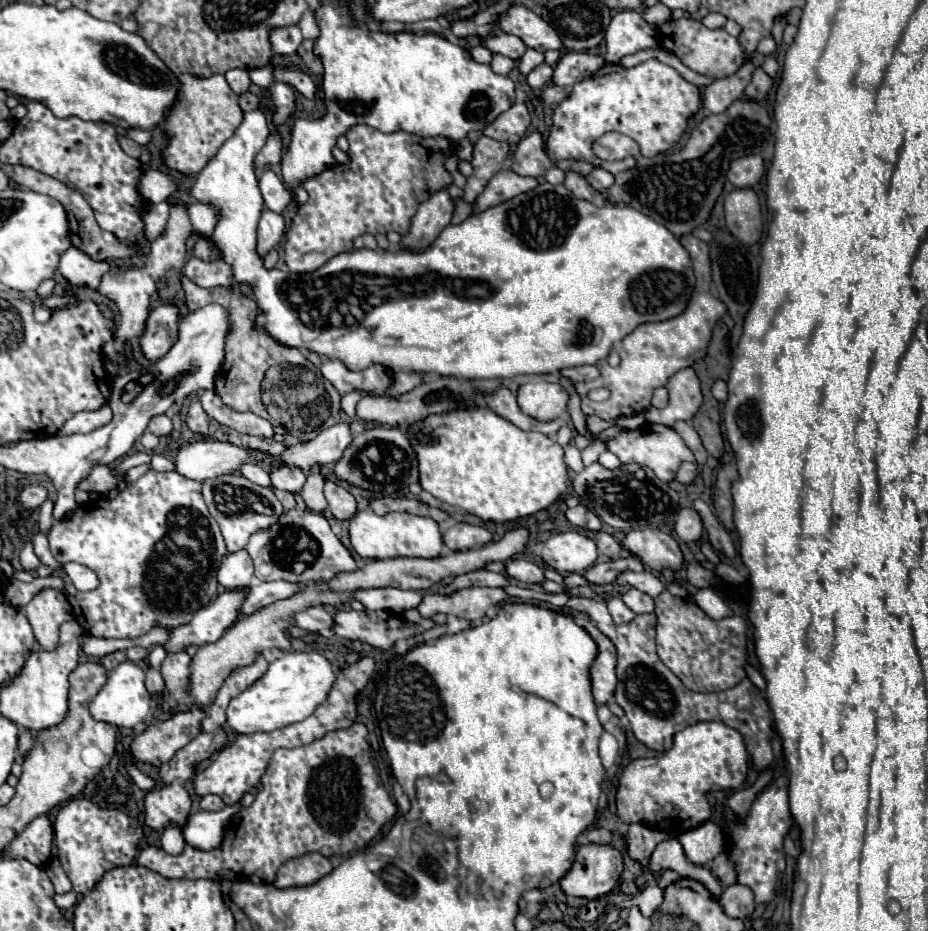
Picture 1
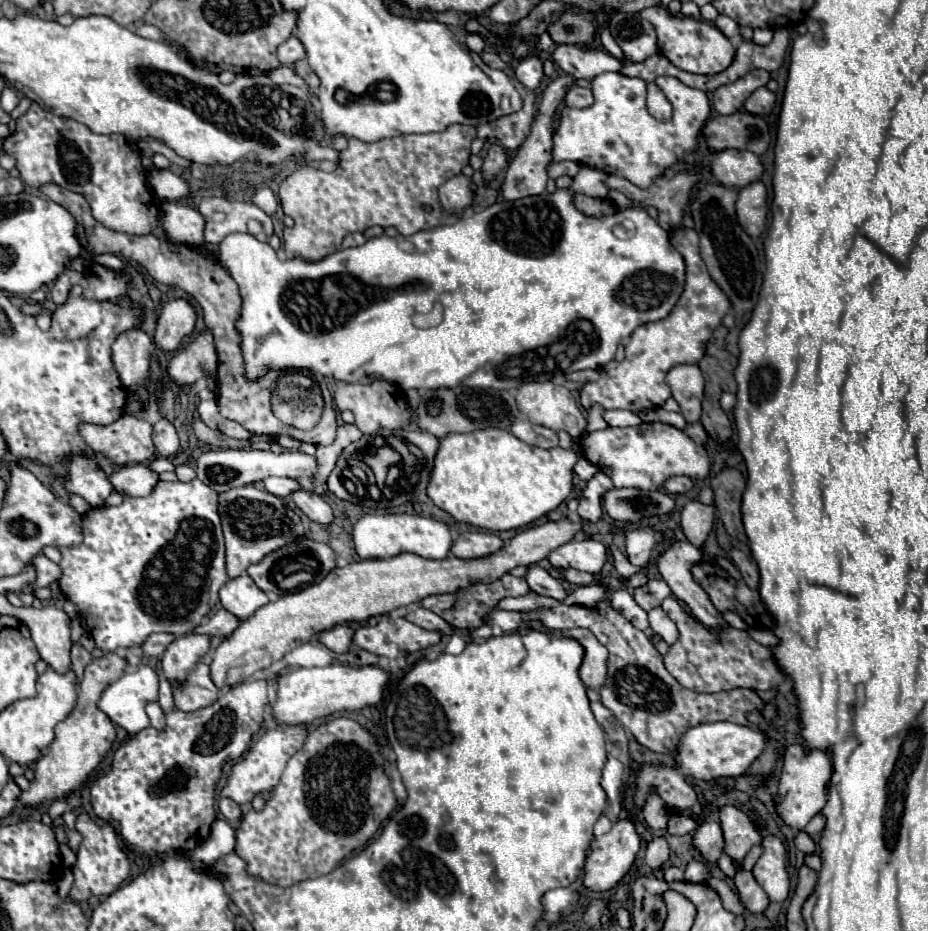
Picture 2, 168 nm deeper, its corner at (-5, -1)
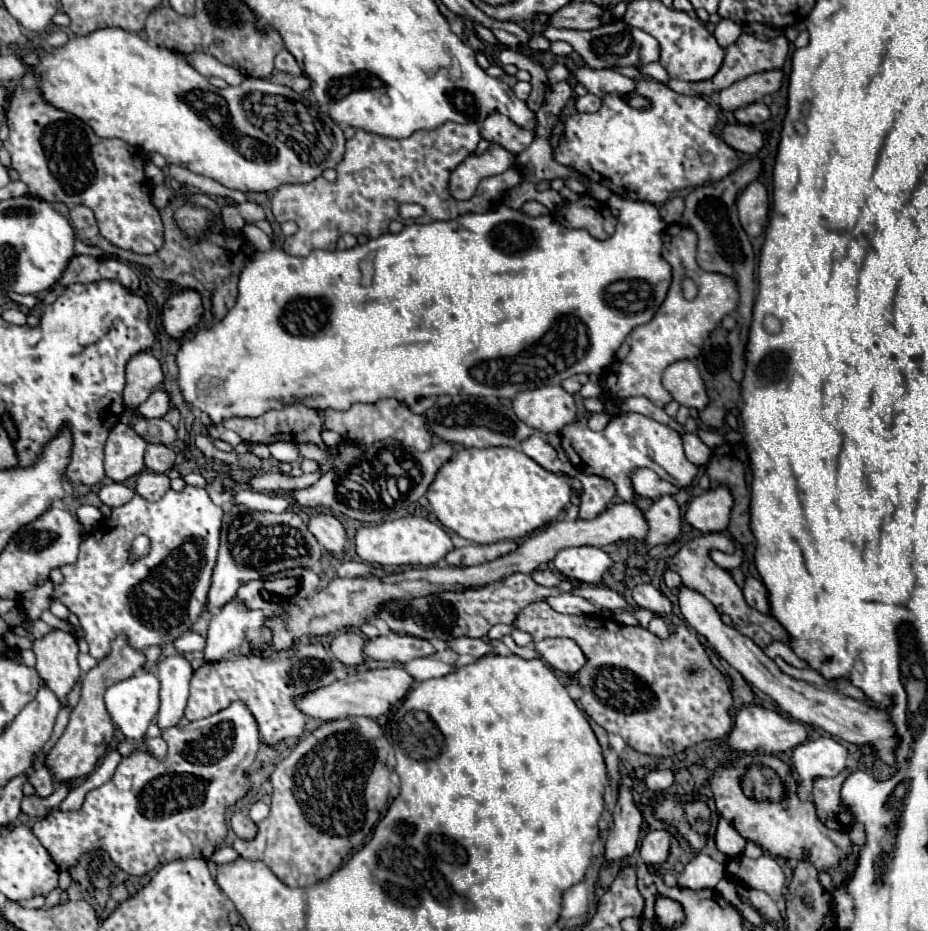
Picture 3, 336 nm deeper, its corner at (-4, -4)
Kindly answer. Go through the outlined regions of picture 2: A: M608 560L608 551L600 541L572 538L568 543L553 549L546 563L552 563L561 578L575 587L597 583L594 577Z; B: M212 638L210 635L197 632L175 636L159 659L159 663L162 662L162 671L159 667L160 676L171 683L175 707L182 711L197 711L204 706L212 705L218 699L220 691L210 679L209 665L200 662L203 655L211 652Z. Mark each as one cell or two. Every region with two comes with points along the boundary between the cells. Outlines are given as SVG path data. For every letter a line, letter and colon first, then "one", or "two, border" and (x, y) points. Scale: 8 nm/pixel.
A: two, border (559, 572), (565, 568), (575, 568), (594, 575)
B: two, border (199, 662), (182, 681), (175, 681), (171, 684)

